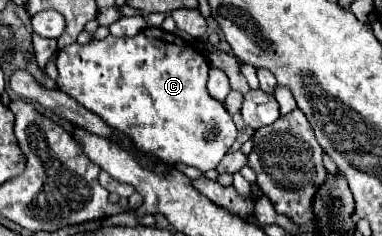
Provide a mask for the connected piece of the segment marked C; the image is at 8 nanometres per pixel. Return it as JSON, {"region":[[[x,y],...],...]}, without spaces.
{"region":[[[143,28],[133,38],[107,36],[103,40],[91,40],[89,44],[71,44],[61,50],[57,60],[57,86],[65,94],[73,96],[87,110],[101,116],[111,128],[125,134],[133,144],[163,162],[195,166],[201,172],[217,168],[221,158],[229,152],[235,142],[237,128],[233,118],[221,102],[207,96],[207,72],[209,62],[183,38],[165,32],[161,28]]]}

